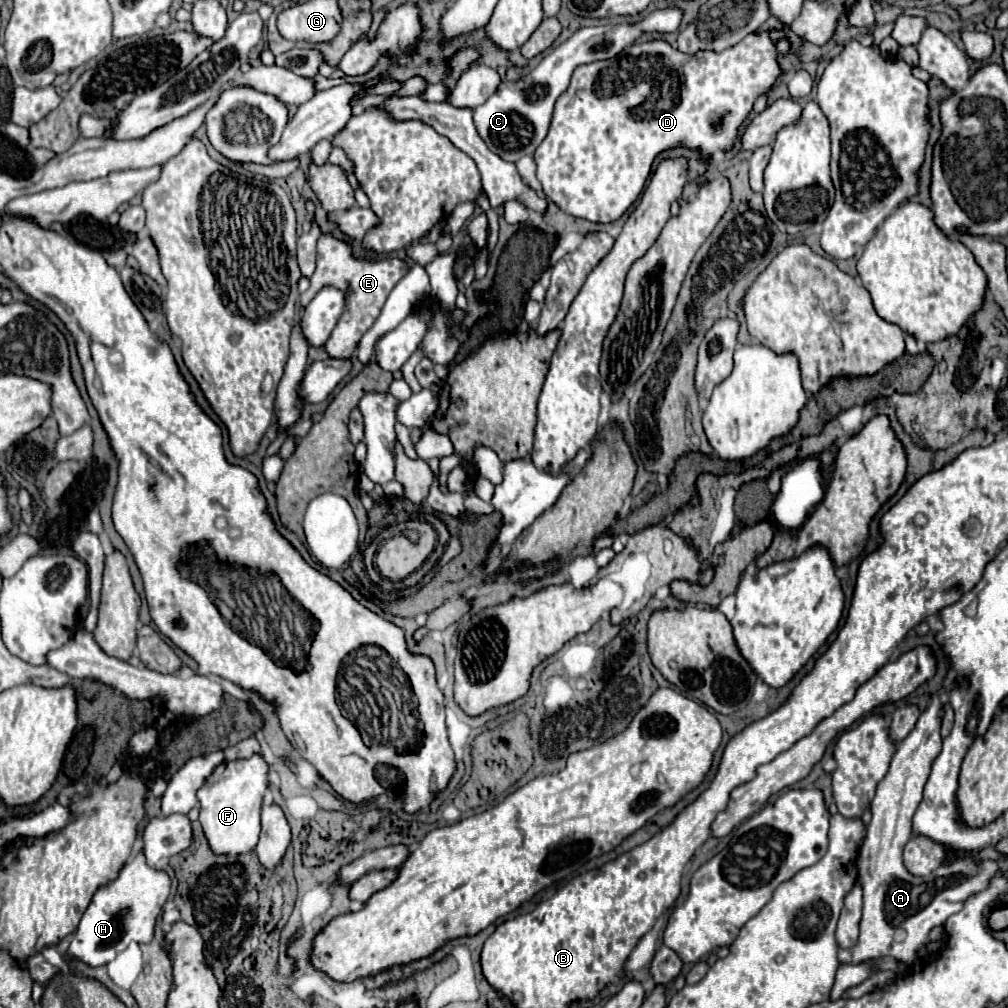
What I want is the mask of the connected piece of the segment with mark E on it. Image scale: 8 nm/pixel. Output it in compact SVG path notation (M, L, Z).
M326 232L318 238L318 266L314 276L310 278L310 288L300 296L302 306L308 304L324 286L334 286L344 292L346 306L342 312L342 318L336 324L336 330L330 334L326 342L326 352L332 358L348 358L356 352L356 346L366 334L374 320L380 316L380 310L392 292L392 288L408 274L410 266L406 260L400 258L382 258L382 260L368 260L368 258L356 258L352 252L352 246L346 240L336 238L334 234Z

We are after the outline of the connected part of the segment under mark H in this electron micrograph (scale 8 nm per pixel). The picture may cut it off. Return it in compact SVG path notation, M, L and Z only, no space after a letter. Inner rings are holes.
M136 854L118 874L114 882L100 888L88 910L84 912L76 934L70 938L66 952L68 960L82 960L88 966L104 966L112 962L130 942L150 942L154 934L156 918L168 898L170 878L166 872L154 870L146 864L144 854Z

